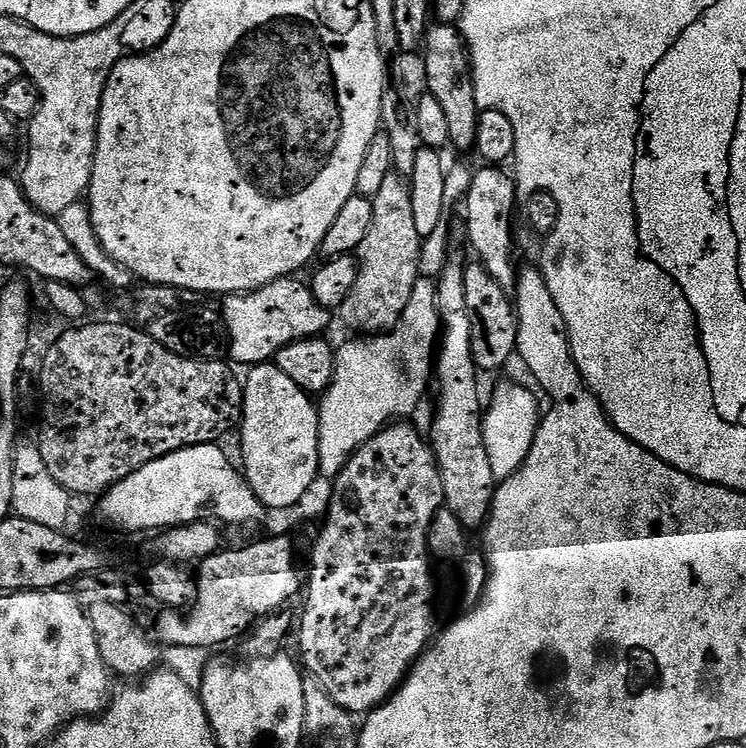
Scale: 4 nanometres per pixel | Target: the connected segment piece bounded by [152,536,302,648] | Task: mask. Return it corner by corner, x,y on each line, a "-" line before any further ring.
290,536
267,537
246,548
238,550
222,550
199,563
196,573
196,601
193,610
184,617
175,609
163,609
155,626
153,639
164,648
214,648
226,642
243,637
256,623
275,615
290,598
302,588
300,576
294,556
294,541

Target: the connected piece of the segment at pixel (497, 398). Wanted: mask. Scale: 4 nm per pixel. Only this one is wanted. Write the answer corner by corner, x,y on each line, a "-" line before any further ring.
500,384
492,396
492,405
487,405
484,414
484,441
497,481
510,479
530,454
536,429
540,427
542,419
542,407
536,401
537,393
533,392
528,388
519,388
516,384

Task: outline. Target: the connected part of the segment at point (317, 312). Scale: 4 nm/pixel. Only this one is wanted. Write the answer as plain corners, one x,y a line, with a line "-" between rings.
283,276
281,280
270,282
266,286
254,289
252,292
234,292
223,297
222,315
228,331
227,355
232,356
233,361
231,360
231,363
233,365
248,364
247,366
255,366
257,364
267,364
275,358
278,350
282,350
286,345
292,344
296,340
310,340
325,335
324,331
327,330
328,323
334,320
333,313
320,305
318,298
314,298
311,287
305,281
303,284
302,281
296,279
300,278

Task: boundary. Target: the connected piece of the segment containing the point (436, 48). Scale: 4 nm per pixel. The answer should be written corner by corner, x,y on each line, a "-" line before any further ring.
433,23
424,35
422,53
424,52
424,76
428,79
427,95
438,98
446,114
450,130
450,145
460,152
471,153
478,138
478,118
481,108
474,94
472,66
463,36
459,27
450,24

